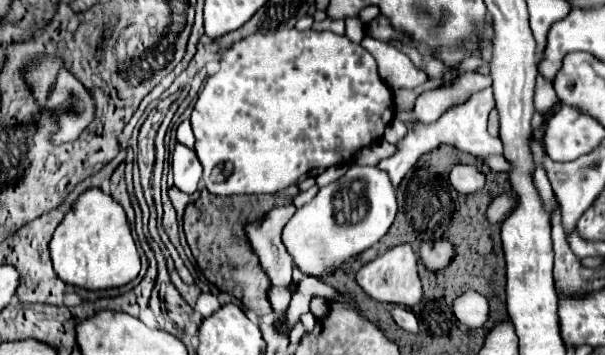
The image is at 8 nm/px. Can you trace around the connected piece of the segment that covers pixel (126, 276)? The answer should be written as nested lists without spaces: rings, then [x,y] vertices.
[[[89,188],[77,198],[49,242],[53,270],[61,282],[85,290],[105,290],[129,284],[139,274],[139,252],[135,248],[123,208],[99,188]]]

